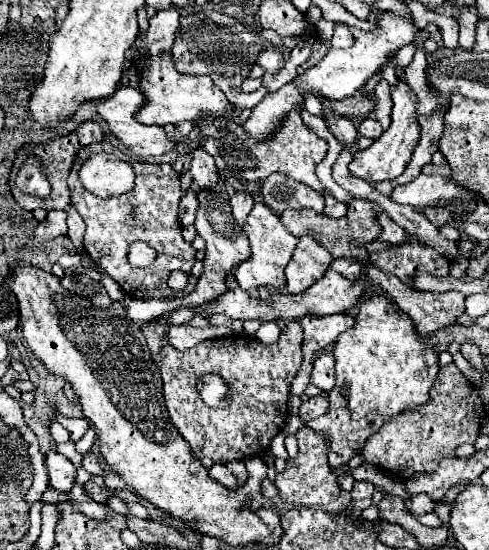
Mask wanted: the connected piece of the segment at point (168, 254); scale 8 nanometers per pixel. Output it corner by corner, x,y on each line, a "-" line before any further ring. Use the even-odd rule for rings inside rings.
131,160
131,166
135,170
135,186
121,196
115,198
97,198
95,194
89,194
83,186
77,186
77,190
71,194
71,202
77,206
87,230
83,248
91,256
97,266
101,266
119,286
121,290
131,298
175,298
185,292
177,292
167,286
169,274
173,270
187,272
195,264
195,250
189,242
181,236
181,226
177,220
179,210
179,198
183,196
179,174
171,168
171,164
143,164
-
141,240
147,242
155,252
155,264
147,268
131,266
127,260
127,248
131,242

